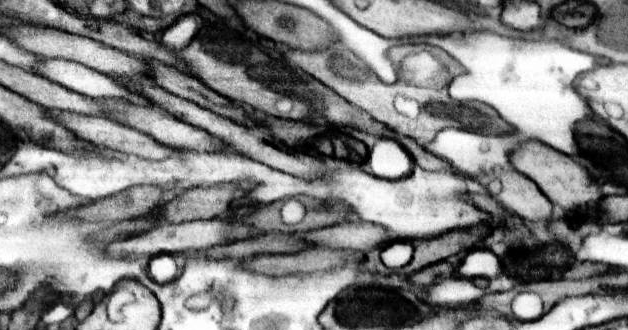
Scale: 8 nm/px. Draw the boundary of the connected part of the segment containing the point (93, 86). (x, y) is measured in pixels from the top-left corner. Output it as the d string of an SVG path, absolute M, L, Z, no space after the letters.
M41 58L33 64L33 72L45 76L47 80L61 84L73 92L79 92L89 98L125 98L133 104L151 106L149 100L141 98L139 94L129 92L127 88L115 84L111 76L105 76L101 72L95 72L83 64L71 62L71 60L59 60L59 58Z

